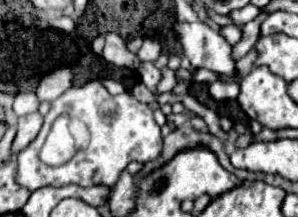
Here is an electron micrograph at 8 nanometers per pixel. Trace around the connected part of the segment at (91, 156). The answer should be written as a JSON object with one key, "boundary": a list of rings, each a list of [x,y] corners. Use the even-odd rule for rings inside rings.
{"boundary":[[[85,83],[81,87],[71,87],[67,89],[61,97],[57,97],[51,103],[51,111],[45,115],[45,123],[39,131],[39,135],[17,155],[19,171],[17,171],[17,183],[27,187],[29,191],[53,185],[53,187],[63,187],[69,183],[89,187],[89,185],[105,185],[113,187],[119,179],[119,175],[125,171],[125,167],[131,161],[153,161],[161,155],[163,149],[163,137],[161,137],[161,127],[153,119],[153,111],[149,105],[139,103],[131,93],[121,93],[121,95],[111,95],[109,91],[105,93],[103,87],[95,83]],[[69,113],[75,119],[81,119],[87,123],[91,141],[87,143],[85,149],[79,149],[71,161],[51,167],[45,165],[39,159],[39,149],[45,143],[45,137],[51,129],[51,123],[61,115]]]}

